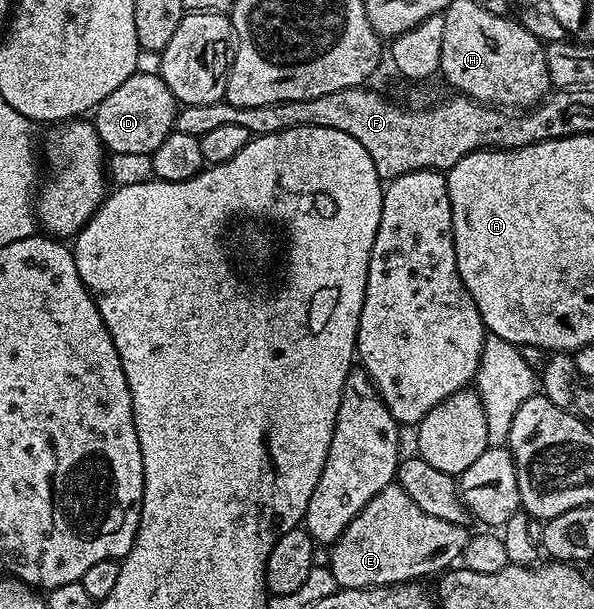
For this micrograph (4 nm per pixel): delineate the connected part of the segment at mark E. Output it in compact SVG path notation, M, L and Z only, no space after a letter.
M394 484L383 488L383 492L376 494L365 505L363 512L359 512L359 516L347 524L343 536L332 543L330 550L333 551L329 554L327 567L342 590L369 590L373 586L395 586L399 582L425 580L421 578L428 574L440 575L456 563L453 562L456 558L458 561L464 555L471 537L470 531L465 531L465 528L460 522L439 520L423 512L423 508L419 508L419 504L415 504L415 500L411 500L411 496L407 496L401 486Z

